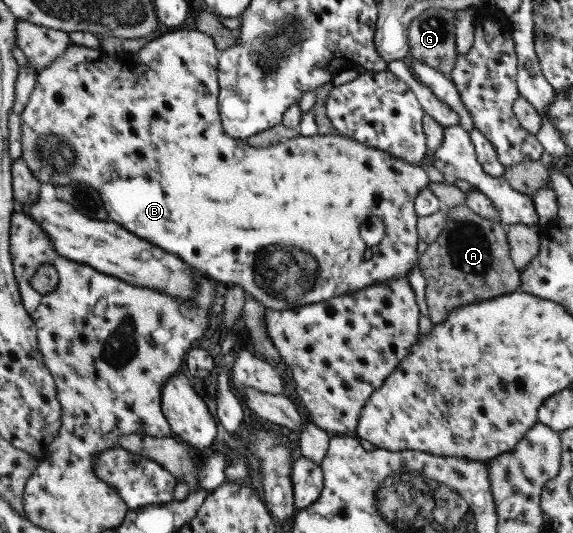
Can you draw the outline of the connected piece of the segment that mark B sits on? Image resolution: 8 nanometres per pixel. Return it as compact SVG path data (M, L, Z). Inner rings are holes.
M180 28L175 30L163 31L160 35L156 35L154 38L146 40L142 49L136 53L121 53L116 57L107 55L101 52L98 48L84 48L78 44L71 44L64 50L64 54L60 54L58 58L54 58L52 62L48 62L42 70L36 72L35 83L33 90L29 95L29 100L26 102L26 107L22 109L20 113L20 156L24 160L24 164L28 166L30 174L40 182L40 184L51 184L53 187L56 184L68 184L70 182L86 183L98 192L102 206L106 214L109 216L110 221L114 221L117 225L124 227L124 230L130 232L129 234L135 235L137 238L144 240L157 246L170 254L175 254L178 258L182 259L186 265L192 265L194 269L200 269L212 279L216 279L219 282L224 282L229 285L234 284L240 286L242 290L250 298L254 298L256 302L260 302L265 309L269 310L292 310L298 306L304 306L304 304L316 304L316 302L328 301L336 296L342 296L342 294L356 293L356 290L362 290L370 284L382 284L382 282L389 282L396 280L396 278L407 278L410 274L410 270L414 268L419 262L419 254L416 251L416 243L419 242L415 224L417 222L417 216L414 212L413 200L416 198L420 189L424 189L429 184L428 176L426 172L416 165L408 164L408 162L393 157L392 154L388 154L372 146L364 146L352 138L340 136L338 134L332 135L319 135L318 133L312 134L312 136L296 136L289 138L276 144L267 147L253 147L248 145L245 140L236 140L230 138L227 134L224 134L221 126L218 108L217 108L217 95L218 95L218 83L217 83L217 58L219 56L219 50L214 46L214 41L210 36L204 35L196 30L182 30ZM372 216L378 216L384 225L384 237L379 244L373 246L366 246L359 236L360 224L369 220Z

